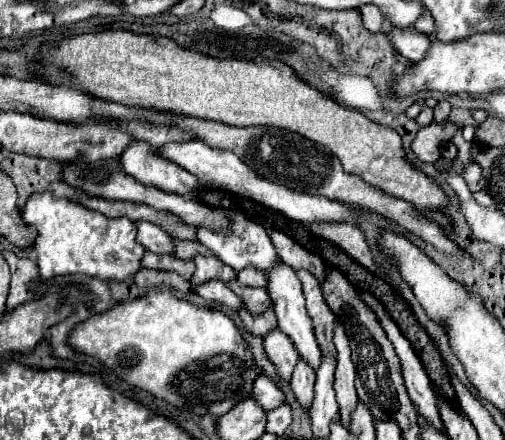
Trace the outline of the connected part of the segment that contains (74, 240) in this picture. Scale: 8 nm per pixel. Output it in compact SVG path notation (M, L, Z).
M50 192L32 194L28 202L20 208L20 216L24 224L32 224L38 230L38 236L32 248L36 252L36 264L38 264L40 278L44 280L60 276L60 274L88 274L88 276L96 276L102 280L120 282L120 280L134 276L140 270L140 258L144 256L146 250L136 242L136 228L134 228L134 222L130 222L128 218L108 218L100 212L84 208L82 204L74 200L66 200L66 198L56 200Z

